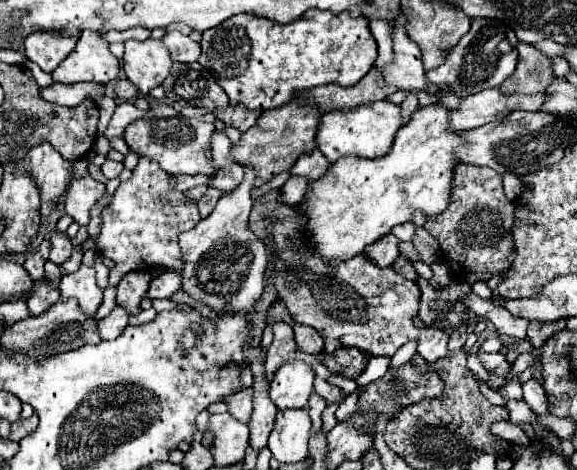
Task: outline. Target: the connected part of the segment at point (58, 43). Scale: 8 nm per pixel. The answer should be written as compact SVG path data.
M31 33L25 39L25 55L43 71L51 73L75 49L75 41L77 37L65 37L61 33Z

